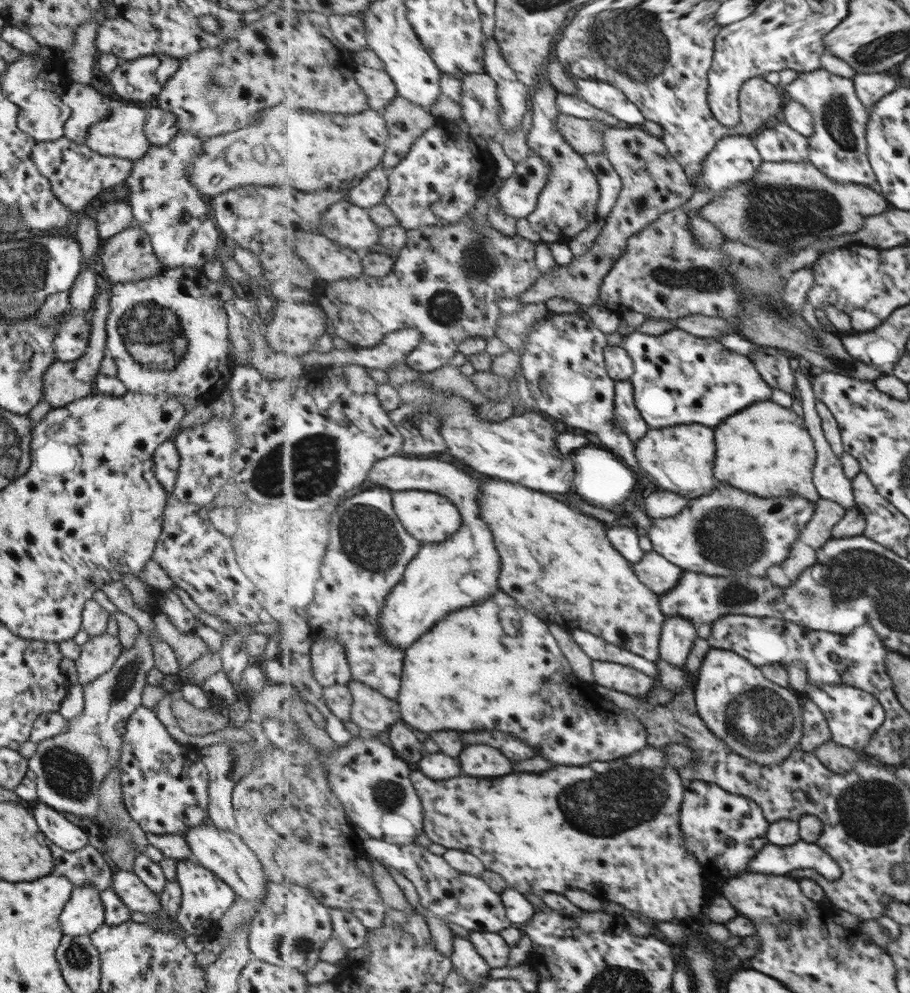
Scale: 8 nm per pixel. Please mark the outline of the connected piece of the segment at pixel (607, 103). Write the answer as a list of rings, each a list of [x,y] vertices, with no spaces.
[[[571,75],[578,85],[576,95],[589,104],[616,116],[625,126],[643,125],[646,121],[646,116],[624,90],[613,86],[610,82]]]

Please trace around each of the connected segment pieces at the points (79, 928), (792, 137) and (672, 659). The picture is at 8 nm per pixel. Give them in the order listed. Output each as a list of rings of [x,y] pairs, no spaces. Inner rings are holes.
[[[91,886],[72,888],[58,921],[63,935],[89,936],[104,923],[104,910],[99,892]]]
[[[786,125],[764,130],[754,143],[767,162],[810,162],[810,137]]]
[[[667,617],[662,628],[660,658],[673,666],[684,667],[697,637],[697,626],[683,617]]]

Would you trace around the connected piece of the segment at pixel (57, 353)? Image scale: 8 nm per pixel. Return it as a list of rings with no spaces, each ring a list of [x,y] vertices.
[[[74,312],[61,325],[53,339],[53,358],[55,362],[75,362],[85,354],[91,330],[85,312]]]

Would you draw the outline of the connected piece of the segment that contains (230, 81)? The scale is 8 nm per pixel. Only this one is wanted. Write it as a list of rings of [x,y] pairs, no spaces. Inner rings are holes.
[[[277,8],[221,44],[178,59],[177,70],[164,82],[154,105],[175,115],[178,130],[202,138],[240,130],[259,118],[263,109],[276,105],[323,113],[357,114],[370,108],[367,93],[356,78],[358,67],[354,52],[339,42],[326,14]]]

